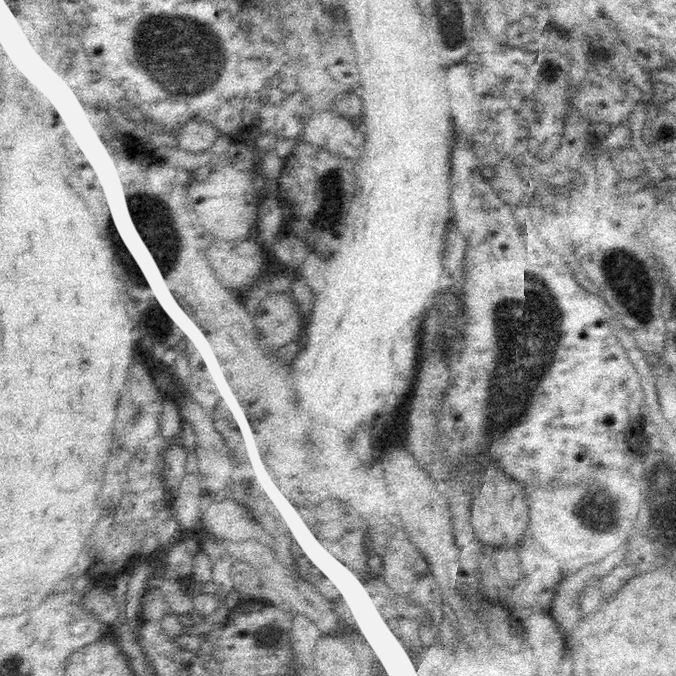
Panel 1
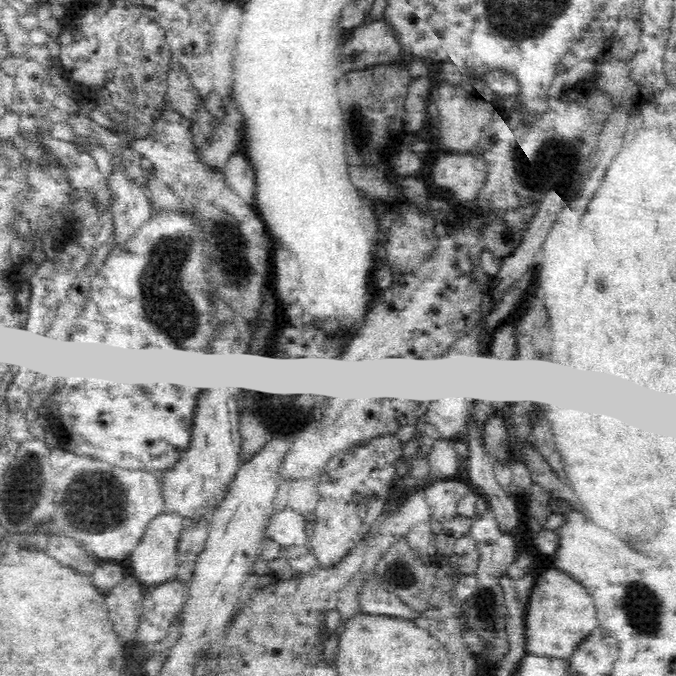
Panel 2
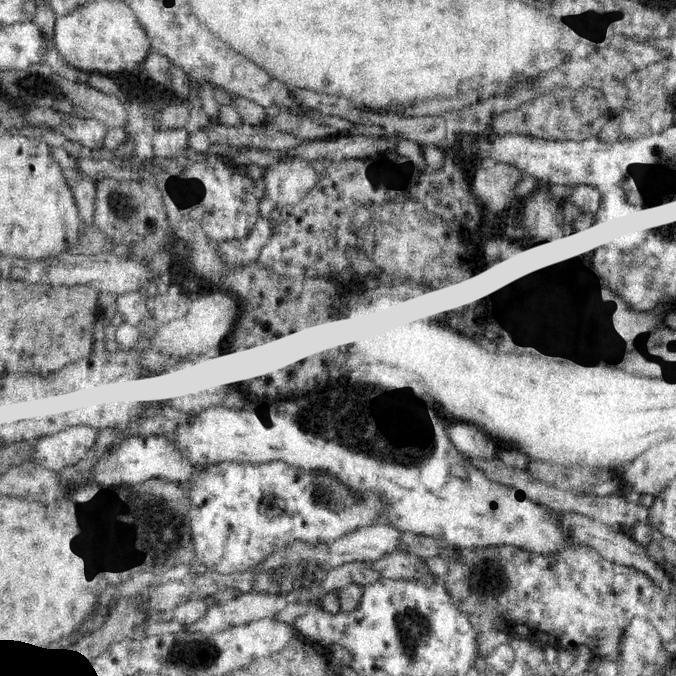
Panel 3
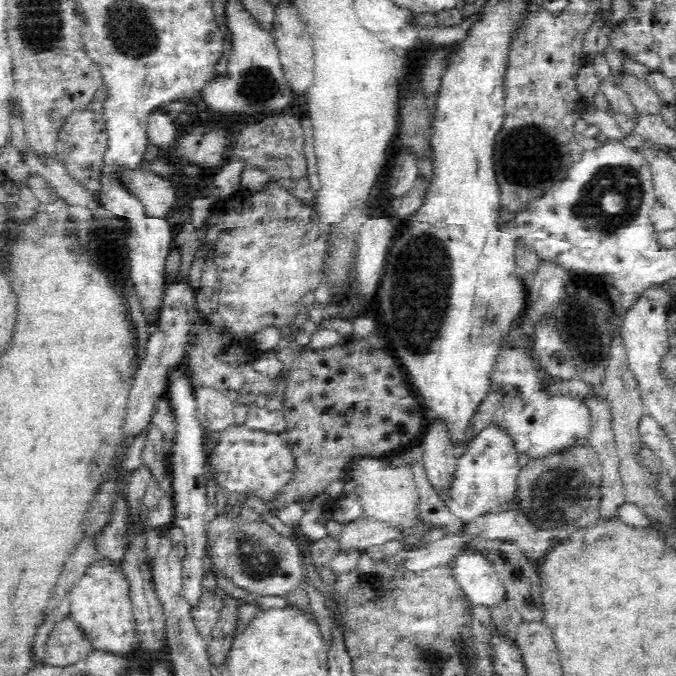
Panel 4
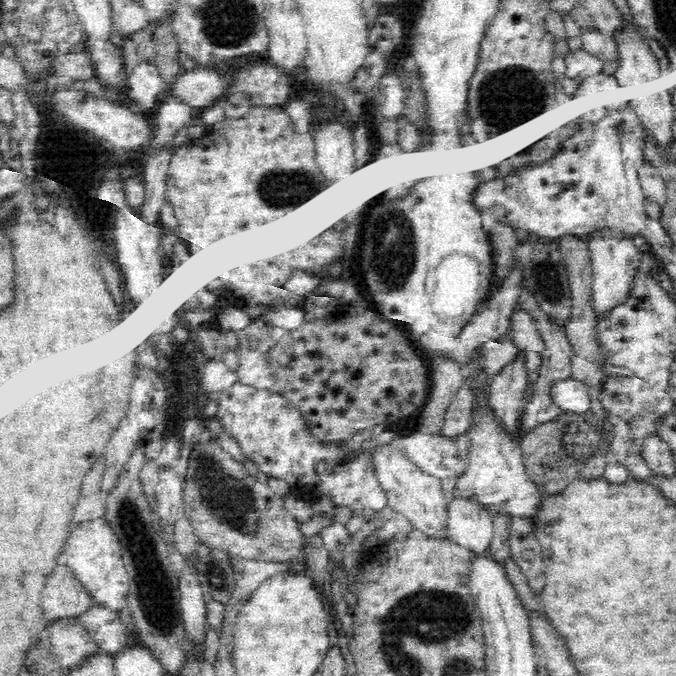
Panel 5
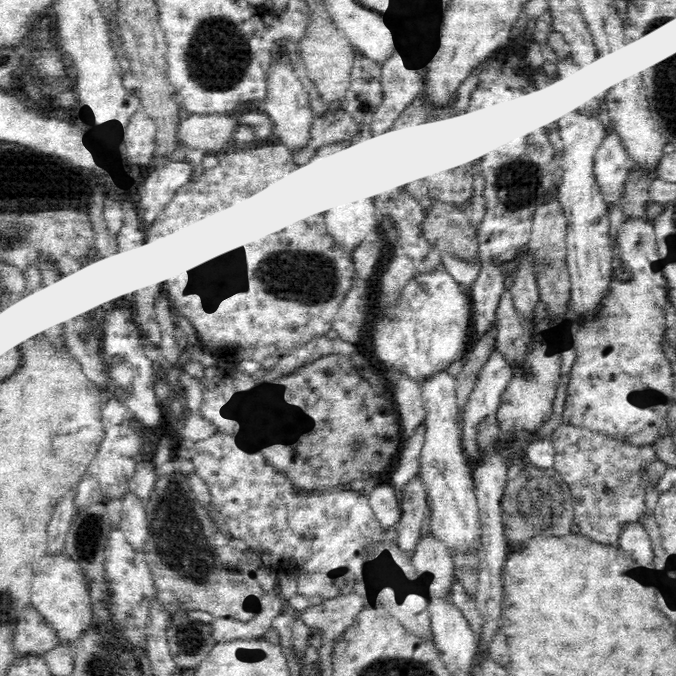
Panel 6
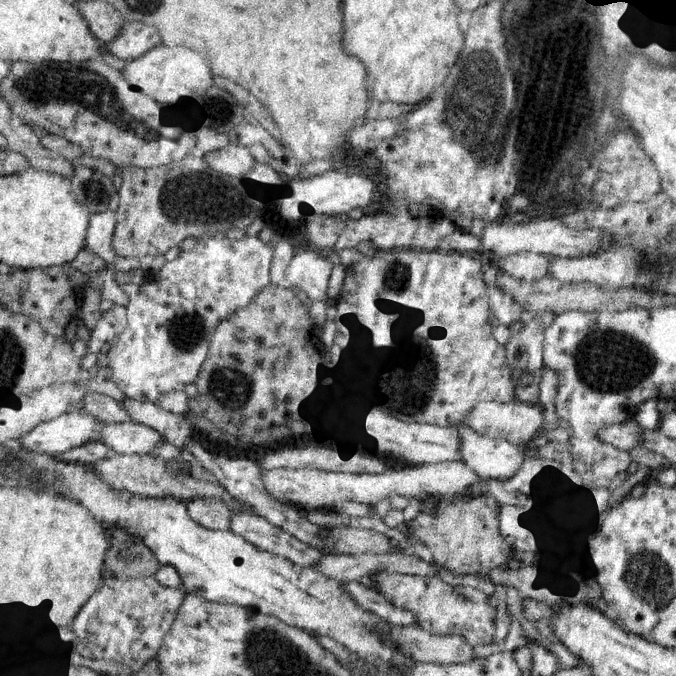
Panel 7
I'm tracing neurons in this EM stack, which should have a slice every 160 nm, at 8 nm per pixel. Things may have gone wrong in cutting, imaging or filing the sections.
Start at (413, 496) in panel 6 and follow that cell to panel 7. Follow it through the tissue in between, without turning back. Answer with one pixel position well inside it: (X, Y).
(103, 409)

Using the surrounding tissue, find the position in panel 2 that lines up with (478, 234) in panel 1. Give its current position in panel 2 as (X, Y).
(211, 163)

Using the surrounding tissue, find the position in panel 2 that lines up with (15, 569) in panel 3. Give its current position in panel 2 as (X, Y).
(37, 627)

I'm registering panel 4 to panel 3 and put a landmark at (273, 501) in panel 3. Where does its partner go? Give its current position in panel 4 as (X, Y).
(512, 380)

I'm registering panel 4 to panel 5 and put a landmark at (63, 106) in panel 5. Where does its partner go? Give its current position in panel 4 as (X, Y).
(82, 166)

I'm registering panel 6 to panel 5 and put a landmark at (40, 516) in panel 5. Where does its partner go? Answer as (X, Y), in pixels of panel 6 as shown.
(2, 561)

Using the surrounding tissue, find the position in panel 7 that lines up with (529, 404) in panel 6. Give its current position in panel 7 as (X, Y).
(219, 570)

